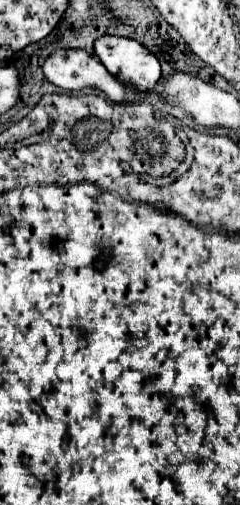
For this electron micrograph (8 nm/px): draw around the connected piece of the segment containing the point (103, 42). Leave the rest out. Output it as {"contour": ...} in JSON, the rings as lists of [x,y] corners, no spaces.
{"contour":[[[97,38],[95,56],[99,56],[103,66],[119,76],[123,84],[131,84],[137,90],[151,90],[161,78],[161,66],[155,54],[131,38]]]}

